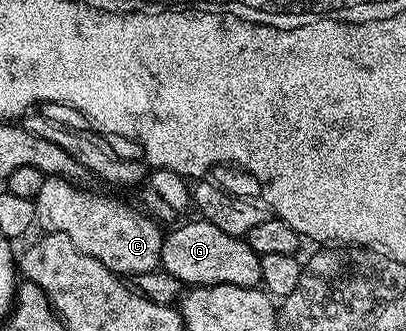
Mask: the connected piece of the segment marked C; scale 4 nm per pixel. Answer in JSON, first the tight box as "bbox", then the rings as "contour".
{"bbox":[34,176,164,278],"contour":[[[47,176],[44,186],[40,186],[40,194],[34,200],[34,209],[38,215],[37,223],[43,224],[46,232],[59,232],[68,238],[84,254],[104,262],[108,270],[118,273],[123,278],[133,278],[145,272],[157,269],[162,263],[162,237],[164,235],[159,221],[146,215],[141,207],[133,203],[125,204],[122,200],[113,200],[110,196],[101,196],[98,192],[89,192],[73,180],[64,176]]]}

